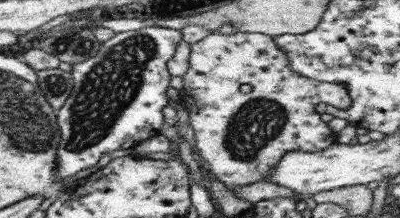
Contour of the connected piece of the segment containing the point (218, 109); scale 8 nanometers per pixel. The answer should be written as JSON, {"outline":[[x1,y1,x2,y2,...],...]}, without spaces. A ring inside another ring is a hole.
{"outline":[[219,32,209,34,192,45,190,67,181,78,184,82,181,101,189,112,189,123,194,130,202,162,208,163,215,178,230,188,263,182,288,152,326,150,336,141,335,134,325,126,325,122,319,120,315,104,323,102,339,110,345,110,351,104,350,95,342,84,311,80,295,72,287,53,279,48,275,38,260,33,239,32,231,36],[243,84,251,86,249,93,241,92]]}

